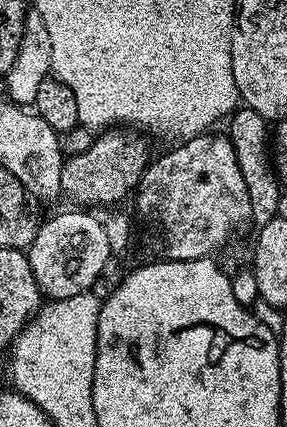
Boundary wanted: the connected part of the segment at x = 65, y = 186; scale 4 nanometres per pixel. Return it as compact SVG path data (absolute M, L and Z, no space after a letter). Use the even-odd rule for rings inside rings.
M106 130L95 135L92 146L84 154L66 156L62 162L60 186L65 199L75 200L75 205L86 210L98 210L101 204L118 206L126 195L135 191L142 172L148 165L145 135L134 130ZM138 135L138 136L137 136Z

